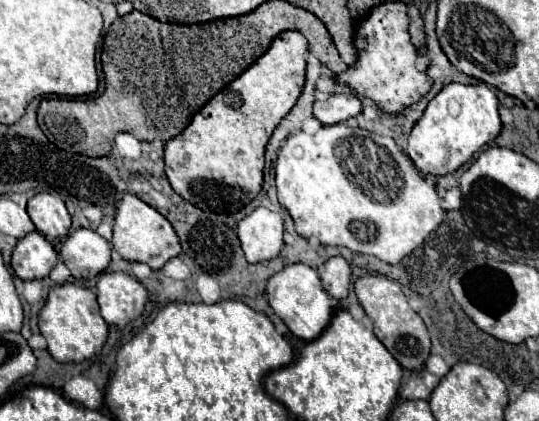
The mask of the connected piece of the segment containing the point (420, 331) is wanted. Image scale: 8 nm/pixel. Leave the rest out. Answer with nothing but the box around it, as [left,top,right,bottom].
[355,274,429,370]

